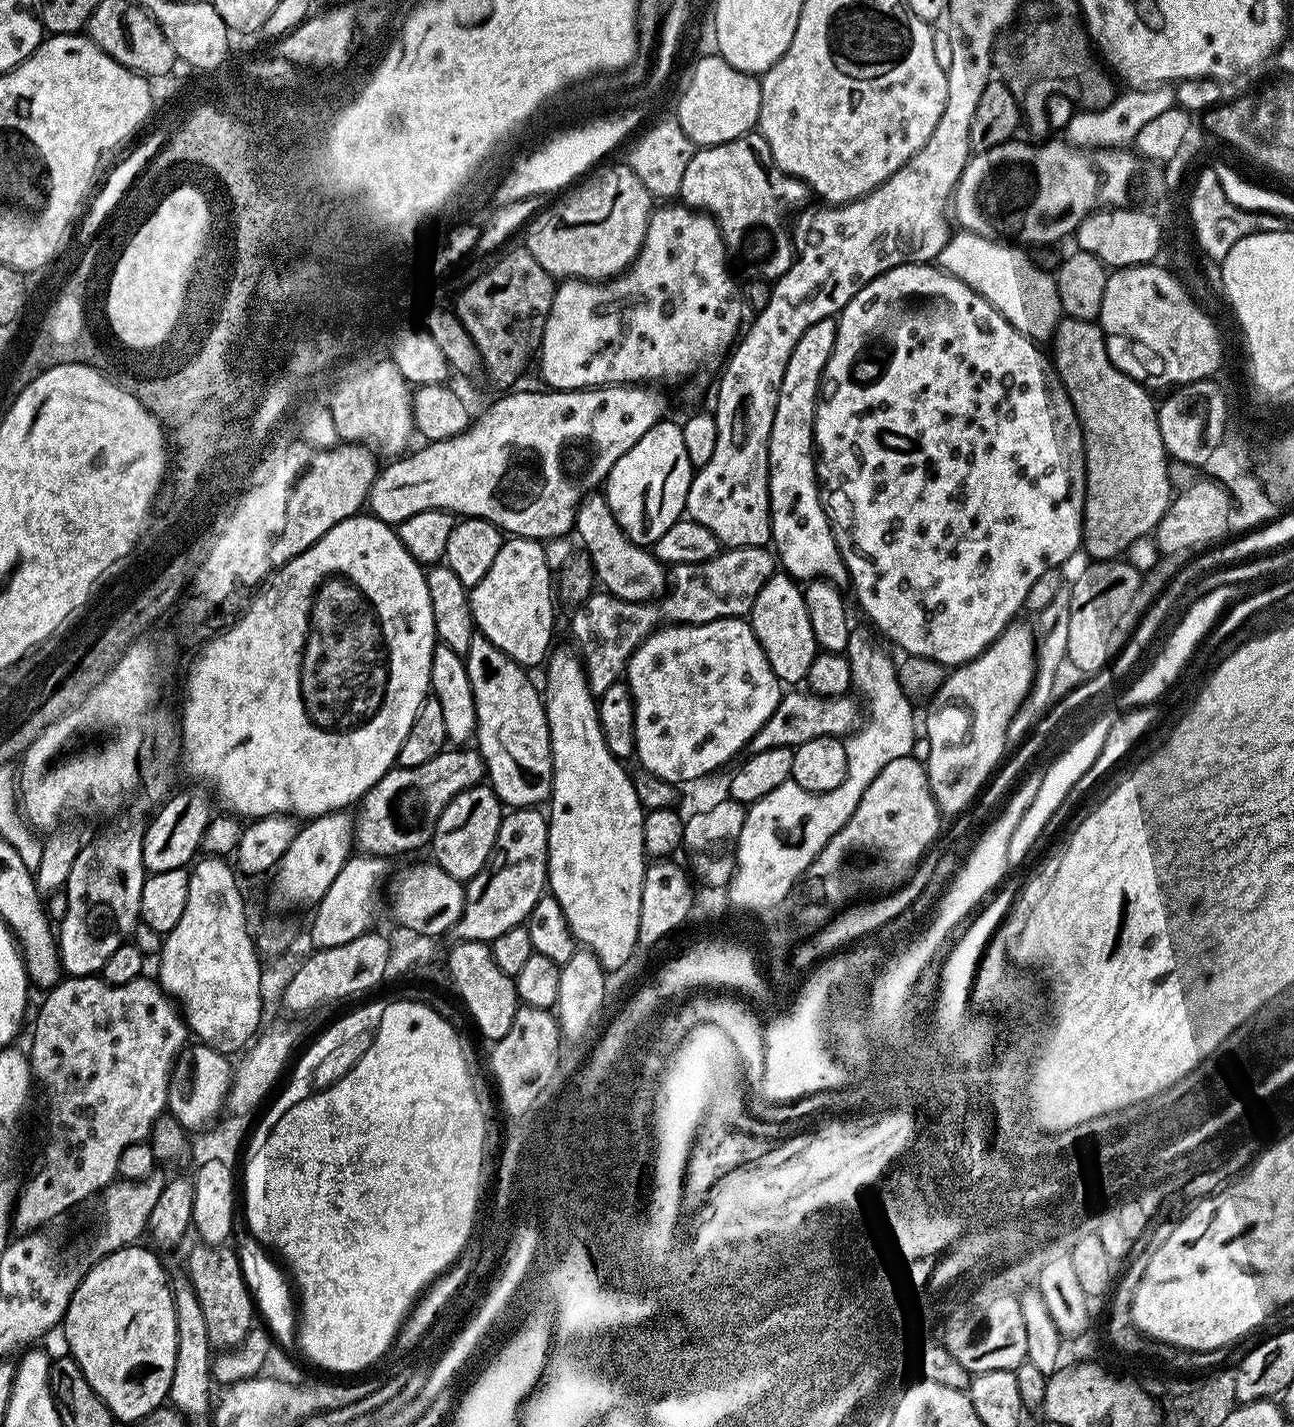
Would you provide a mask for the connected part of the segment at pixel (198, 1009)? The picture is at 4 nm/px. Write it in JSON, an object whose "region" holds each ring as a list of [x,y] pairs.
{"region":[[[205,855],[191,865],[186,910],[182,910],[178,926],[174,926],[174,930],[170,930],[163,937],[158,955],[158,983],[178,1002],[191,1035],[197,1041],[211,1045],[222,1053],[233,1054],[232,1052],[239,1053],[247,1049],[253,1037],[261,1031],[260,1015],[264,1012],[264,1000],[260,997],[261,957],[258,955],[258,944],[254,936],[248,933],[248,912],[244,909],[244,896],[236,885],[237,873],[233,865],[228,863],[227,859],[219,856]]]}

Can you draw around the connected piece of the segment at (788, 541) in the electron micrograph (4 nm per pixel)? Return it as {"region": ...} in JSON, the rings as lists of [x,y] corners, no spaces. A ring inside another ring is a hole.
{"region":[[[835,319],[814,322],[814,326],[802,334],[798,346],[794,346],[790,362],[786,362],[768,443],[768,505],[772,511],[771,543],[776,544],[774,552],[779,567],[797,582],[828,580],[840,586],[848,580],[848,571],[832,533],[832,523],[826,518],[826,510],[820,501],[812,438],[820,377],[835,341]]]}

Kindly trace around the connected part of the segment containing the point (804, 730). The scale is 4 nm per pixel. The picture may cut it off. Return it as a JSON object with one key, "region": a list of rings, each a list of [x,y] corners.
{"region":[[[788,690],[781,695],[774,714],[754,734],[754,738],[748,743],[749,753],[770,750],[771,748],[795,749],[799,744],[810,742],[810,738],[819,736],[847,737],[856,731],[862,720],[862,708],[859,703],[851,700],[851,695],[843,696],[818,696],[811,691],[796,692],[800,690]]]}

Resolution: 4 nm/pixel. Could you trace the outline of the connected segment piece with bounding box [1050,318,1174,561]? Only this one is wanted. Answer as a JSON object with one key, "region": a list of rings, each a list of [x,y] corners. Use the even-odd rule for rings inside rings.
{"region":[[[1071,318],[1061,319],[1057,324],[1055,333],[1050,341],[1051,359],[1054,361],[1054,371],[1060,377],[1060,383],[1068,391],[1070,402],[1076,411],[1076,417],[1080,420],[1080,428],[1084,432],[1084,530],[1082,533],[1083,551],[1088,551],[1092,555],[1093,561],[1115,560],[1121,554],[1127,553],[1130,545],[1136,540],[1145,539],[1155,529],[1156,523],[1162,518],[1162,514],[1172,503],[1174,487],[1172,480],[1168,477],[1168,464],[1170,457],[1163,446],[1162,433],[1159,429],[1159,418],[1157,416],[1157,401],[1152,401],[1153,393],[1136,380],[1132,380],[1126,373],[1116,369],[1107,354],[1107,342],[1103,328],[1099,323],[1090,320],[1074,320]]]}

